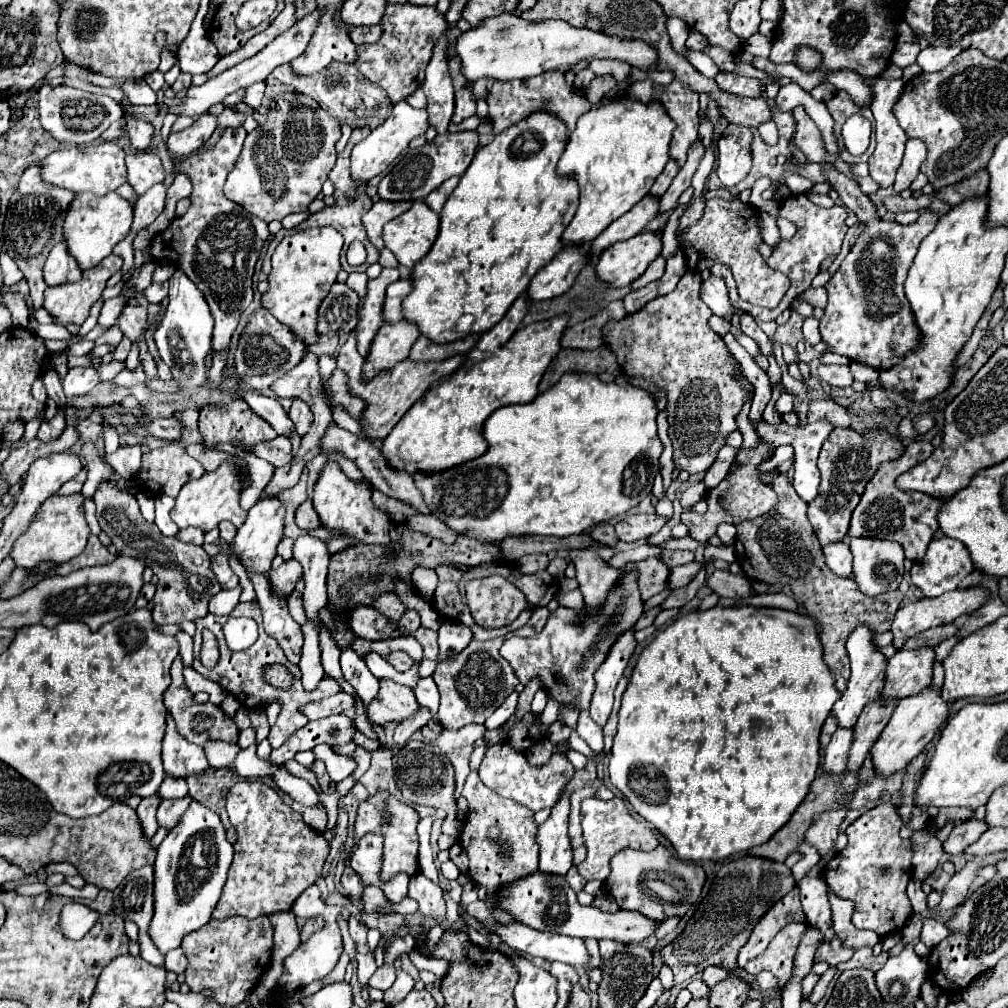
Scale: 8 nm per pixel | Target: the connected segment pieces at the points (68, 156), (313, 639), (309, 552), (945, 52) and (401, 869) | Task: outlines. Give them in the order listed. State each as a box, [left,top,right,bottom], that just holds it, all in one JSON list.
[[41,143,127,195],[299,625,325,691],[293,533,329,621],[917,47,961,73],[355,789,419,883]]

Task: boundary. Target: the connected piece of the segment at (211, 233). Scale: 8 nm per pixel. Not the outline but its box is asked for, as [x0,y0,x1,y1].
[151,127,269,351]

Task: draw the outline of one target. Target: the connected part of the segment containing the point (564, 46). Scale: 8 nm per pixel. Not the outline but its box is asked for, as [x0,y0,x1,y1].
[455,11,657,83]

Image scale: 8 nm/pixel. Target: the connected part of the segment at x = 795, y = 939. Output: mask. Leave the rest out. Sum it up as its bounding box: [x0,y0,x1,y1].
[744,923,807,991]

